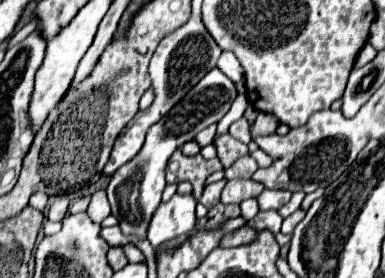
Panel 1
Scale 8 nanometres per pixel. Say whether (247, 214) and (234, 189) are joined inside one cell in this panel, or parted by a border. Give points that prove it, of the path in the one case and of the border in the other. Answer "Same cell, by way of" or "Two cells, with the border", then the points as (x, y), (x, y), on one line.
Two cells, with the border (239, 205), (244, 200), (250, 198), (257, 198)

